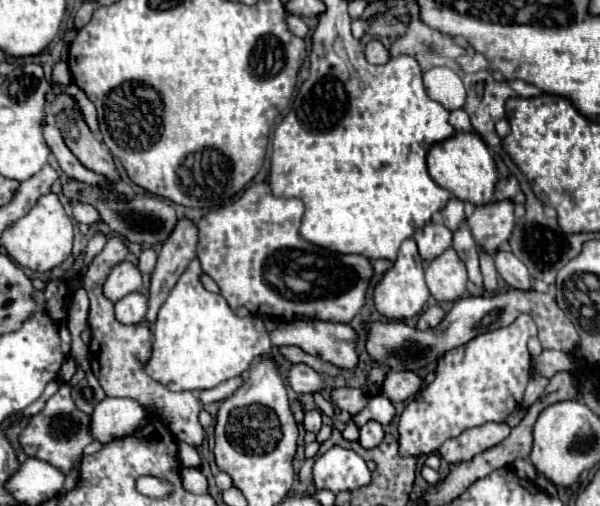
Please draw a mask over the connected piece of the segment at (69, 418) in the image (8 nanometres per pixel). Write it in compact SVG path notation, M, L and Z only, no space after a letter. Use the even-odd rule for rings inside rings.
M61 383L57 393L47 399L45 407L29 419L25 429L21 431L19 443L23 451L31 457L37 457L41 461L47 461L49 465L57 467L63 475L69 475L73 469L79 471L83 449L93 441L91 435L91 417L77 409L77 405L71 399L71 385Z

